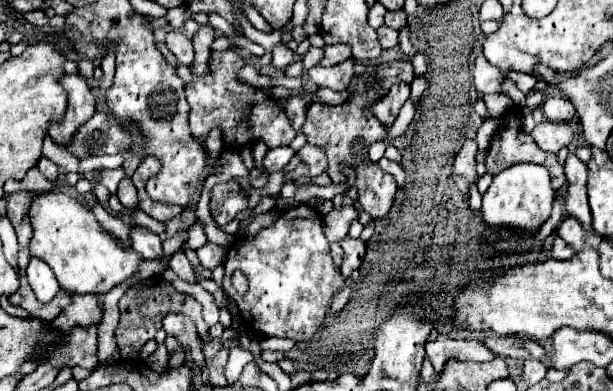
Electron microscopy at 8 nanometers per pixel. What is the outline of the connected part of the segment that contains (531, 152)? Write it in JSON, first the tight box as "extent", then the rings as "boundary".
{"extent":[485,105,567,189],"boundary":[[[511,105],[509,109],[507,109],[507,115],[501,119],[501,125],[499,125],[499,129],[497,129],[497,133],[495,133],[493,141],[491,141],[491,149],[489,149],[489,155],[487,155],[487,161],[485,161],[487,171],[489,171],[491,175],[497,175],[499,171],[507,169],[509,165],[515,165],[515,163],[525,163],[525,161],[527,161],[527,163],[539,163],[539,165],[545,165],[545,167],[549,169],[553,189],[561,189],[561,187],[567,183],[567,177],[565,177],[565,173],[563,173],[563,165],[559,165],[555,153],[545,153],[545,151],[533,141],[533,137],[521,129],[521,121],[519,121],[519,115],[517,115],[517,113],[519,113],[519,107],[517,107],[517,105]]]}

